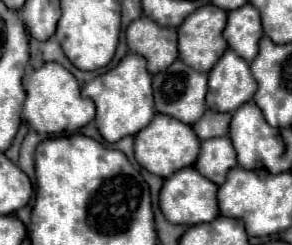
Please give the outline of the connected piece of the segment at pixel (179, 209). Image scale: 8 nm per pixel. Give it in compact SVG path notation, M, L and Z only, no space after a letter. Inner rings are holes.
M185 167L183 171L177 171L169 179L165 179L165 185L161 189L159 205L167 221L179 223L179 225L199 225L199 223L209 223L211 219L219 217L219 207L217 207L217 185L211 183L209 179L203 179L195 167Z

